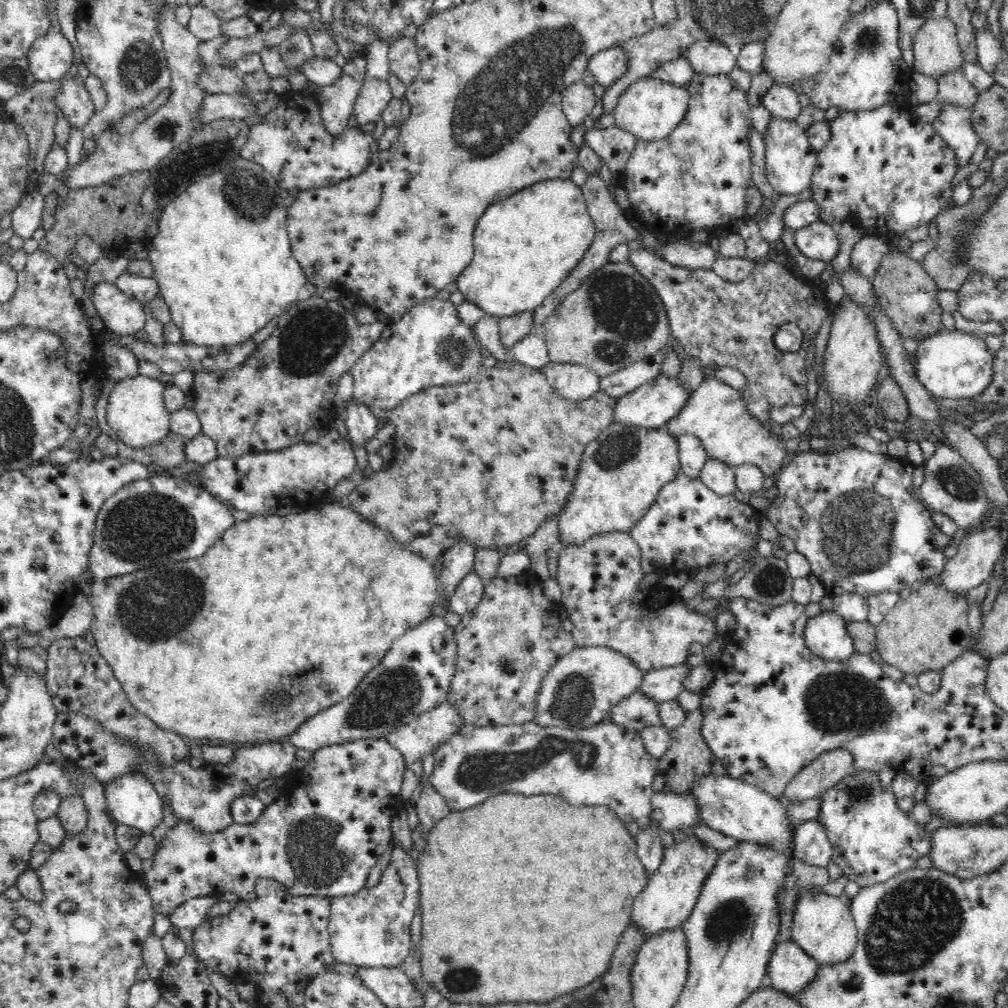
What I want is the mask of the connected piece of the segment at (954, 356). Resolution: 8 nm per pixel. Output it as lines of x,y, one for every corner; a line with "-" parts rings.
960,329
941,331
919,342
915,352
914,368
918,380
933,397
938,399
971,399
982,394
992,382
995,356
984,338

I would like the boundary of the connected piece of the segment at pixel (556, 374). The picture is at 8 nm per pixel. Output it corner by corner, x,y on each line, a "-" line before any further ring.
550,361
540,369
556,394
568,400
581,401
600,391
600,380
587,366

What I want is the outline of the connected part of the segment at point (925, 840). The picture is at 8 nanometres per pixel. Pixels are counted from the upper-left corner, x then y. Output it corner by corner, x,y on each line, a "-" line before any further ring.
861,773
849,775
836,783
836,786
825,790
820,797
820,816
818,821
822,823
828,838
834,847
833,860
847,876
848,880
857,882
862,887
872,886
879,882
886,882
895,874
917,867
920,856
929,856
931,849
931,834
924,829
924,824
916,825
907,812
902,811
896,805
896,795
891,787
882,789
880,779
876,773

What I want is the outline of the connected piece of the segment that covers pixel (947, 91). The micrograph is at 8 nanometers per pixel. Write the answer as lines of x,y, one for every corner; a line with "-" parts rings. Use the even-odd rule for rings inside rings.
958,68
953,72
944,74
937,79
939,87
939,100
961,106
962,108
970,108
976,104
976,97
979,92
966,79
964,72

